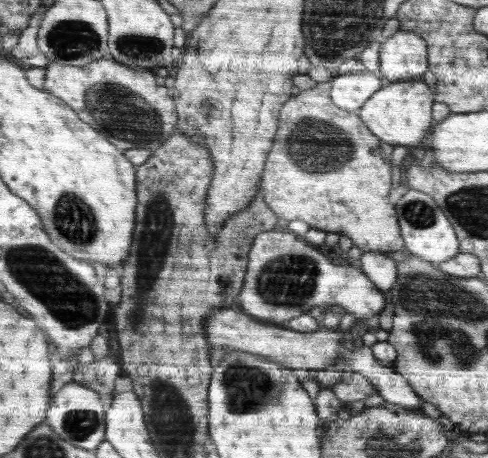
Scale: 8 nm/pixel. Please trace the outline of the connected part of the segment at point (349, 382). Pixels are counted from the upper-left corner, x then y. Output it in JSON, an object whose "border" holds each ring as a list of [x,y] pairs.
{"border":[[[349,372],[338,375],[335,385],[330,388],[338,399],[346,404],[354,401],[364,401],[376,393],[370,378],[364,374]]]}

